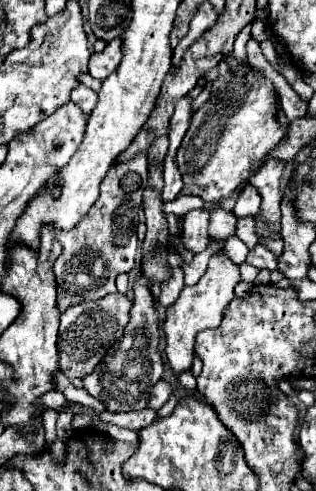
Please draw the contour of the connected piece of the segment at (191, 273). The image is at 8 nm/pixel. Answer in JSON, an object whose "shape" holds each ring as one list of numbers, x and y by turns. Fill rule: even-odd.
{"shape":[[210,241,208,247,206,247,202,253,198,253,190,265,184,265,184,267,182,267,182,269,184,269,184,281,186,281,186,285,198,283,198,279,204,275,206,267,208,267,210,255,212,255,214,251,218,251,218,249,222,249,222,245,224,245,222,241]]}

